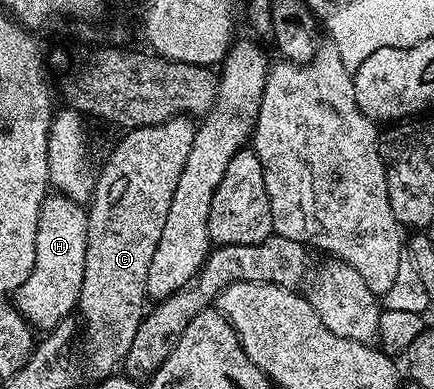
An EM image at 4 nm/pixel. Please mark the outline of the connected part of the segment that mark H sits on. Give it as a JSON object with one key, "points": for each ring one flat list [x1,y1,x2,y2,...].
{"points":[[61,194,47,195,38,215,36,262,32,274,28,274,28,282,21,284,16,293,18,313,27,324,35,329,54,330,69,312,77,309,80,286,84,282,87,242,87,209,79,201]]}

